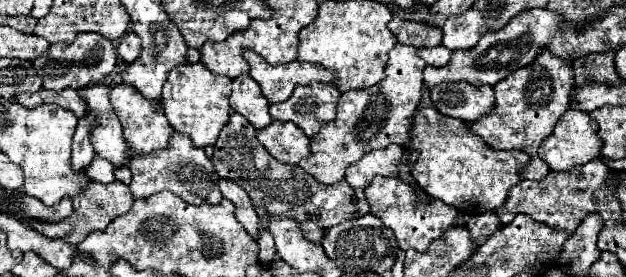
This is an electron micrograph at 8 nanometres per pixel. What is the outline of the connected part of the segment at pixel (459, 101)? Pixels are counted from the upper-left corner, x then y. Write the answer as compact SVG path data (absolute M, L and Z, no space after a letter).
M441 83L431 89L431 103L439 113L461 119L477 121L483 113L491 111L495 103L493 87L475 87L471 83Z

